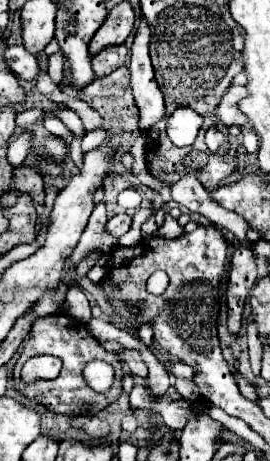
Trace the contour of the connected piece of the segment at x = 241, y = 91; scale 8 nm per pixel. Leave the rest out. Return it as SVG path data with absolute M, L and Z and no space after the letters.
M245 86L229 88L229 92L221 100L221 108L217 108L215 120L223 122L227 126L245 126L247 124L247 116L237 108L239 100L243 100L245 96L247 96L247 88Z

